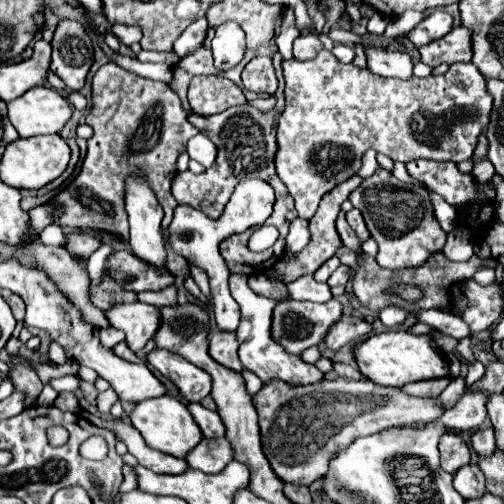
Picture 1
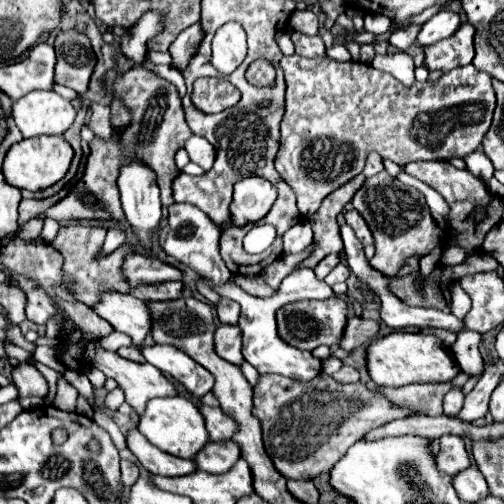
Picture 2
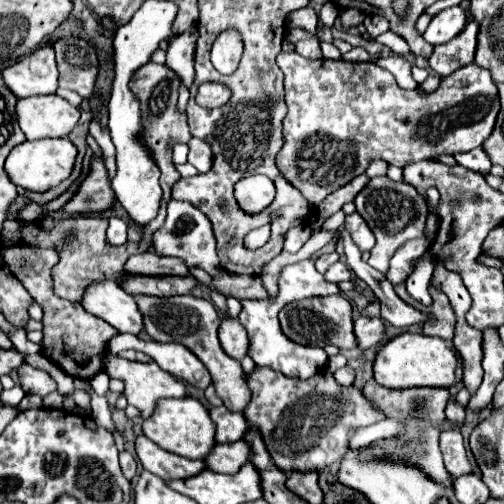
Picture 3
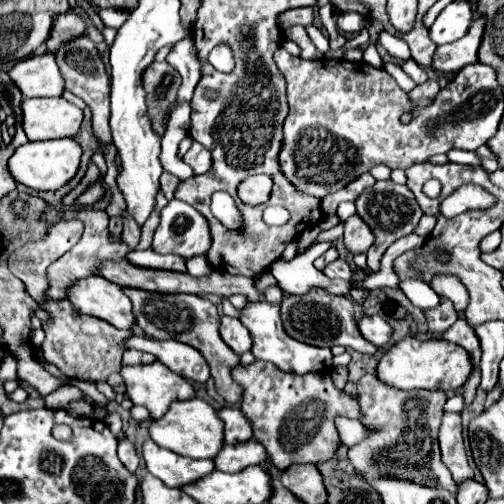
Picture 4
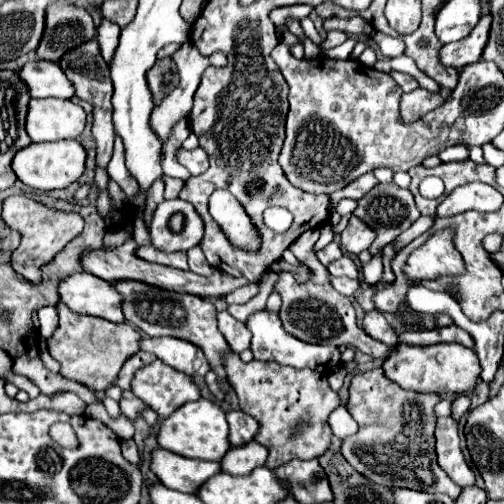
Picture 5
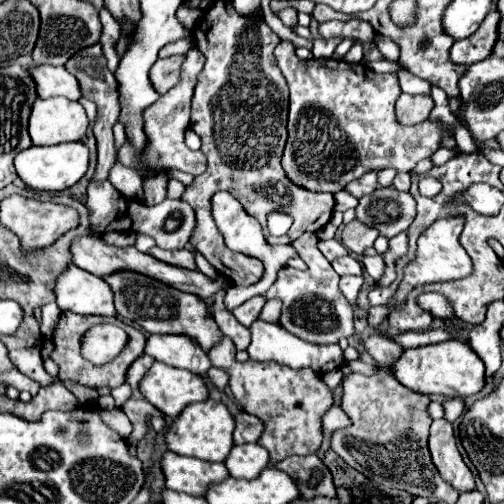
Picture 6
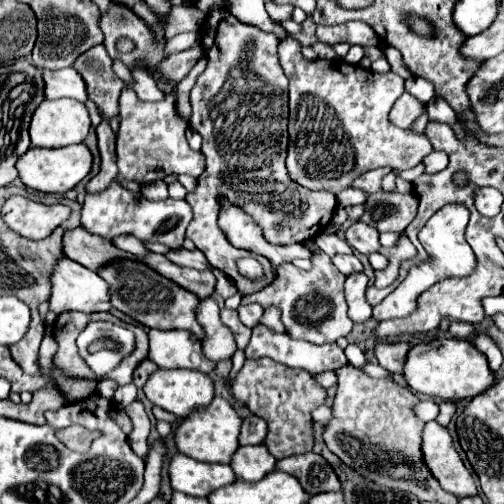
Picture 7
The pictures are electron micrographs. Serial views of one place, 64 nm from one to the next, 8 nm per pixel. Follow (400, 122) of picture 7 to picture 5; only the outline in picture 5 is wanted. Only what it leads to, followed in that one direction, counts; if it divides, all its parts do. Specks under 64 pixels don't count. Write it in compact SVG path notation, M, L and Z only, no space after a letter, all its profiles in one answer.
M418 88L414 92L402 94L400 100L400 116L404 122L416 122L418 118L422 118L424 114L428 114L430 110L438 108L442 104L442 98L428 92L426 88Z

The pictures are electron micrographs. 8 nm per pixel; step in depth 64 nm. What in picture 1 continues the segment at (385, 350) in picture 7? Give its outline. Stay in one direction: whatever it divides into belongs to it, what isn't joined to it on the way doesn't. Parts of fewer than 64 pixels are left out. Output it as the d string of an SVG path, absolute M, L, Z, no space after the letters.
M332 298L324 304L318 302L296 302L296 300L284 300L274 308L274 320L272 320L272 336L278 344L282 344L292 354L302 354L306 348L318 346L324 342L324 336L328 334L328 328L336 324L342 316L342 304Z

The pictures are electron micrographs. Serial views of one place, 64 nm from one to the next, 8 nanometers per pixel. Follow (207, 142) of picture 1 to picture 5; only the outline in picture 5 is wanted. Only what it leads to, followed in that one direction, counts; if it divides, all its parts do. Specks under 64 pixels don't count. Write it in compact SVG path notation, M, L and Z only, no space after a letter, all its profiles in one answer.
M178 148L176 160L178 160L192 176L198 176L198 174L202 174L202 172L208 170L208 154L206 154L202 148L196 148L196 150Z

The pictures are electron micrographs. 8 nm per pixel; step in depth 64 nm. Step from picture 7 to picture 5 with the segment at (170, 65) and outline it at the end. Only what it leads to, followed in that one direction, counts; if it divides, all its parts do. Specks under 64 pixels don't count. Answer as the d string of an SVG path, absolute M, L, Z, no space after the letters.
M162 58L158 60L150 72L148 72L148 86L154 94L154 102L158 104L164 96L168 96L178 84L176 76L176 64L172 58Z

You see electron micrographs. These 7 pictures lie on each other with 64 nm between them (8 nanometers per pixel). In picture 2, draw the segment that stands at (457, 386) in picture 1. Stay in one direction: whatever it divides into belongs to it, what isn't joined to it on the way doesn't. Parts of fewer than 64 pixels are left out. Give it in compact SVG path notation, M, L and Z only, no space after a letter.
M452 388L444 398L444 414L446 416L456 416L462 408L462 402L464 402L462 388Z

